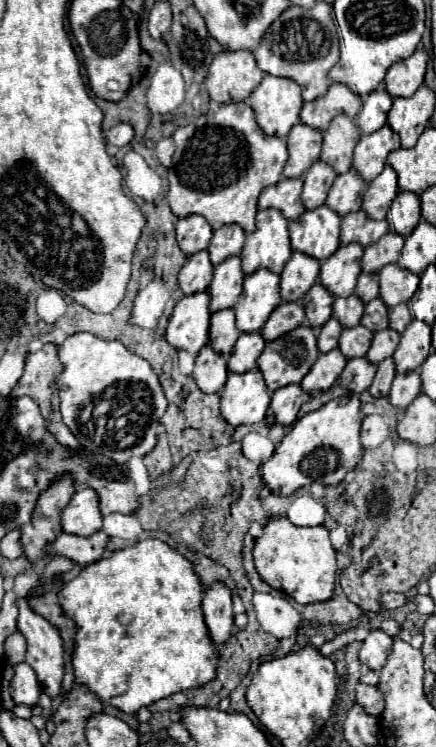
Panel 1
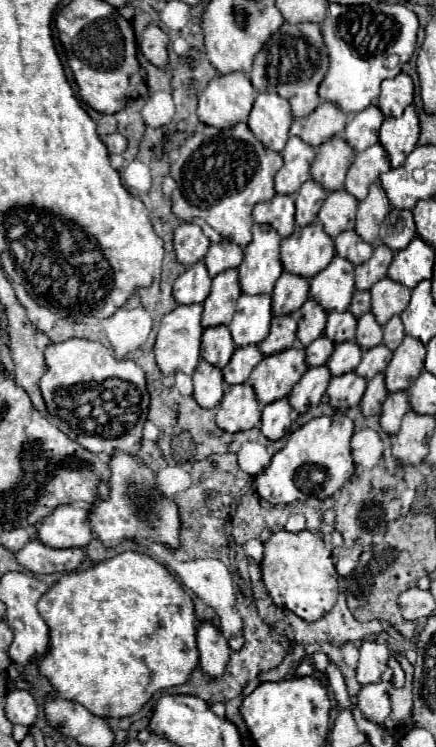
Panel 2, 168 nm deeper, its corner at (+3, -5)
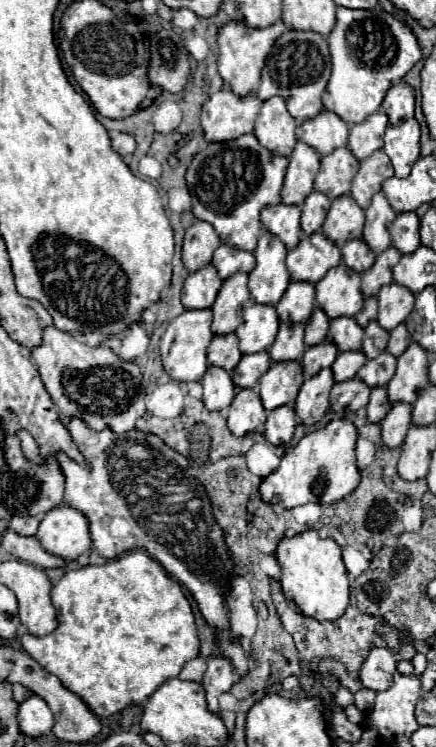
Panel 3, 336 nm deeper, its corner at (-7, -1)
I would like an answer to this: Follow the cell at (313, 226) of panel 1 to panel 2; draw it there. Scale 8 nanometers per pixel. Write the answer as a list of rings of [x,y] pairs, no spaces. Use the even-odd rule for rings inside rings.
[[[319,222],[295,228],[295,232],[281,242],[281,264],[285,272],[303,278],[319,274],[335,256],[333,238]]]

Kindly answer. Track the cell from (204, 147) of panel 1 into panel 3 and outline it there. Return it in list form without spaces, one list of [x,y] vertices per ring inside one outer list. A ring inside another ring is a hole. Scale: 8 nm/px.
[[[243,134],[235,140],[227,142],[209,142],[205,144],[187,166],[187,188],[193,198],[193,214],[199,220],[209,222],[219,234],[221,242],[227,246],[237,246],[241,250],[255,250],[257,238],[263,232],[263,224],[259,220],[259,212],[263,206],[275,206],[281,202],[281,186],[287,168],[287,158],[271,154],[267,148],[259,144],[255,134]]]

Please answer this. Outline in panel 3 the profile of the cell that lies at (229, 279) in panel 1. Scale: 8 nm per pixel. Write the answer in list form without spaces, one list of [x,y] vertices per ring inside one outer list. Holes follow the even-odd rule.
[[[237,272],[223,280],[223,286],[215,300],[213,314],[213,334],[235,332],[239,322],[243,322],[243,306],[251,300],[247,288],[247,274]]]

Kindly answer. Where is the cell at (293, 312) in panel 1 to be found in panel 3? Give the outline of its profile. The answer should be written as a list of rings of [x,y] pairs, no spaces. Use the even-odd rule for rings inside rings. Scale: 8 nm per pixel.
[[[281,322],[279,324],[279,334],[269,348],[271,360],[273,362],[285,362],[285,360],[301,360],[305,352],[305,342],[303,342],[303,322]]]

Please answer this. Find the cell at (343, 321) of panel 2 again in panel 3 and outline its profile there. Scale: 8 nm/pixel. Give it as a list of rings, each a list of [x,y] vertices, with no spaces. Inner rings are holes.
[[[339,316],[331,320],[327,340],[333,342],[341,352],[345,350],[361,350],[363,328],[351,316]]]

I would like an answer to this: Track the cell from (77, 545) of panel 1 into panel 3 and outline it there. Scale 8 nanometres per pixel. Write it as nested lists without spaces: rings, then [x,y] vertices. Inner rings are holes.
[[[9,530],[7,534],[1,536],[1,544],[15,558],[25,560],[25,562],[29,562],[33,566],[39,566],[39,568],[61,568],[65,564],[63,558],[43,550],[41,542],[35,536],[25,538],[25,536],[19,536],[19,534]]]

